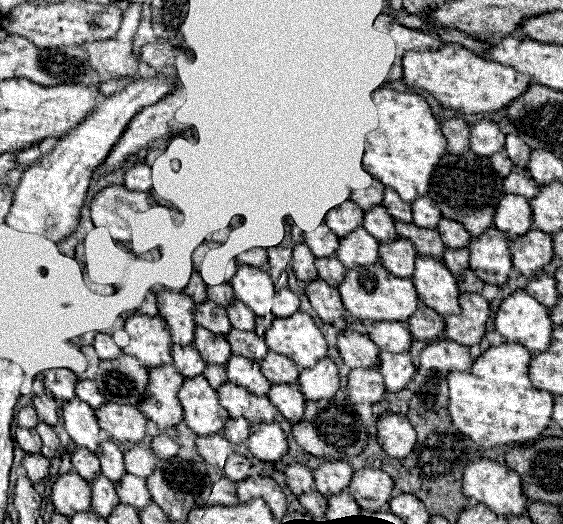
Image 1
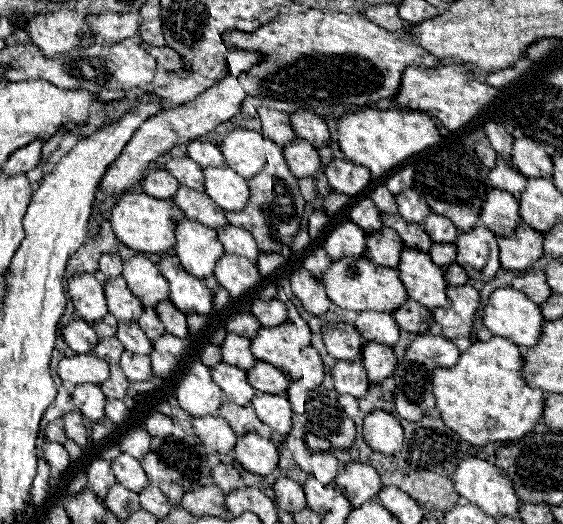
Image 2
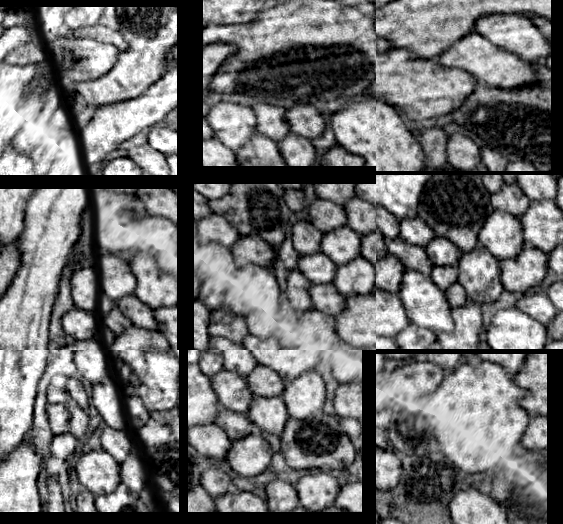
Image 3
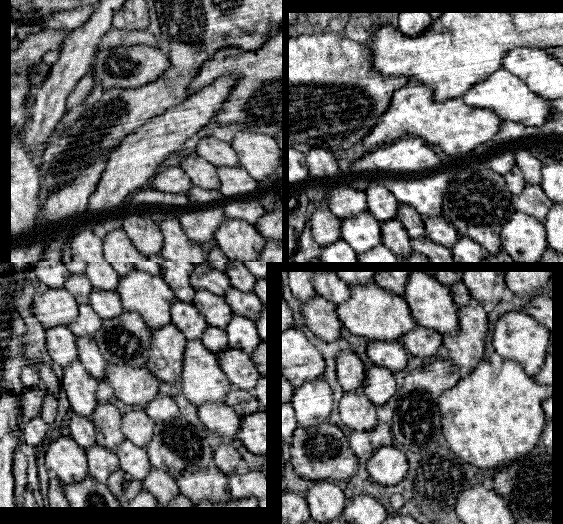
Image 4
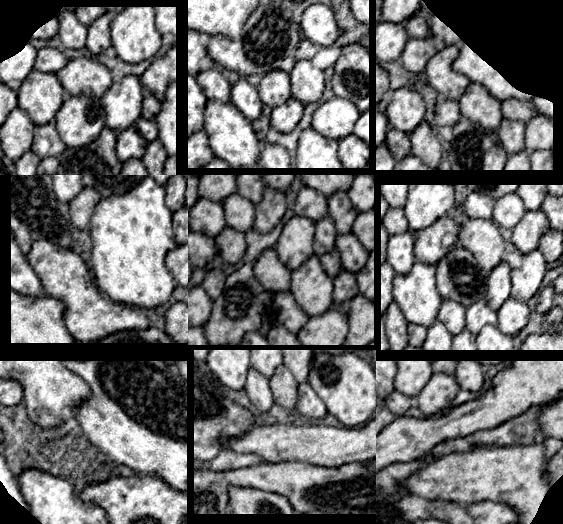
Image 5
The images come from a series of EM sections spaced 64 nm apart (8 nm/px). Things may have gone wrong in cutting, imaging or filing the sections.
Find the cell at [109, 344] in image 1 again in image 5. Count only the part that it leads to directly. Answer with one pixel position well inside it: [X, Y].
[451, 314]

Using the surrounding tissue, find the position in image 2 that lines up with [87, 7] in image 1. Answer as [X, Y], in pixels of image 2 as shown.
[99, 9]

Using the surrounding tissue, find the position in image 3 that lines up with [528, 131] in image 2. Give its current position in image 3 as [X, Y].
[520, 153]

